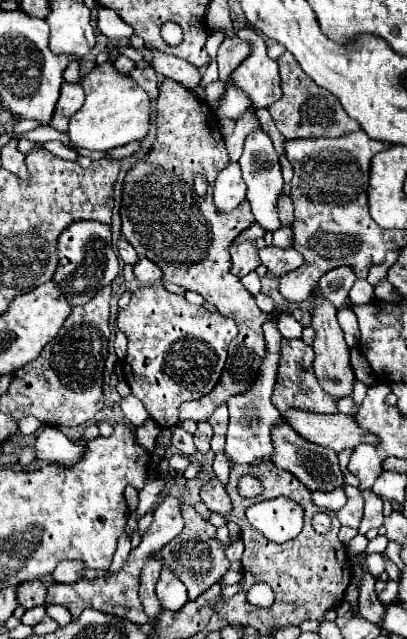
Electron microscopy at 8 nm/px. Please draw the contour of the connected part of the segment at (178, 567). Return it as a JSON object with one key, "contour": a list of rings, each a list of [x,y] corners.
{"contour":[[[185,505],[183,519],[185,531],[181,531],[181,535],[177,535],[177,539],[173,539],[169,547],[165,547],[165,551],[161,551],[161,555],[157,557],[163,563],[169,563],[169,567],[173,567],[173,573],[189,589],[189,599],[197,599],[229,571],[229,561],[225,557],[225,545],[217,541],[215,527],[207,519],[203,519],[191,505]]]}

